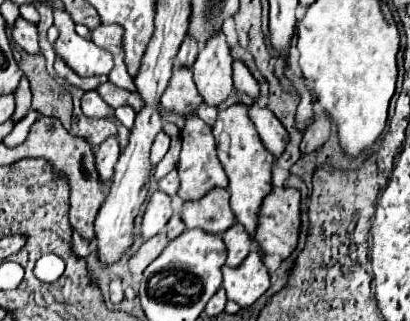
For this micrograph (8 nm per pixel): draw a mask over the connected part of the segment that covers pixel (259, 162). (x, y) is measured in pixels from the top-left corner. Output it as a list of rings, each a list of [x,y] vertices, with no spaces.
[[[233,105],[231,109],[219,111],[217,121],[213,125],[213,135],[217,141],[217,157],[229,179],[231,209],[237,215],[237,221],[241,225],[245,225],[251,239],[255,239],[255,225],[259,225],[259,221],[255,221],[255,217],[259,215],[259,205],[263,203],[263,197],[267,197],[267,193],[271,193],[271,189],[273,189],[271,167],[273,167],[275,157],[271,157],[271,153],[267,153],[267,149],[263,149],[261,137],[257,135],[257,131],[247,115],[247,107],[243,107],[243,105]]]

